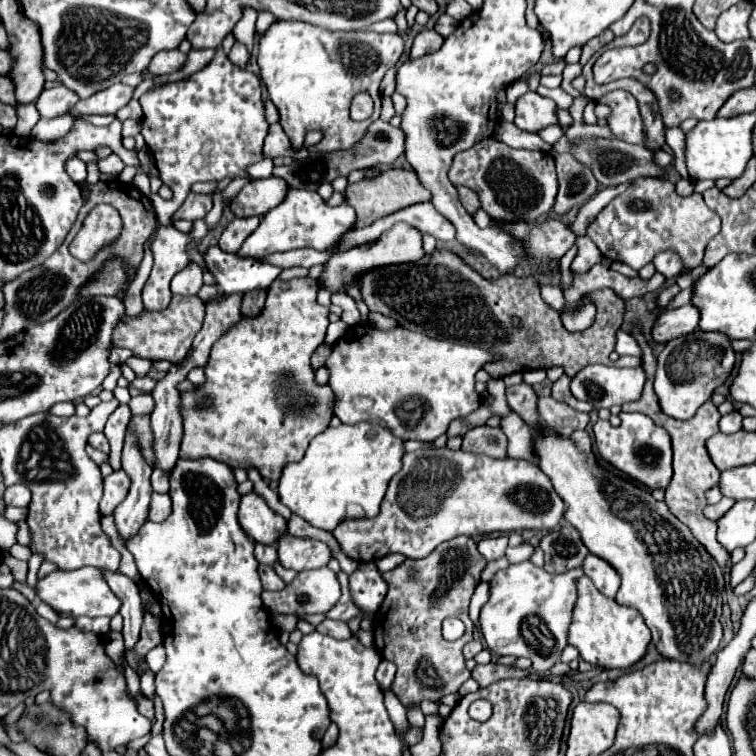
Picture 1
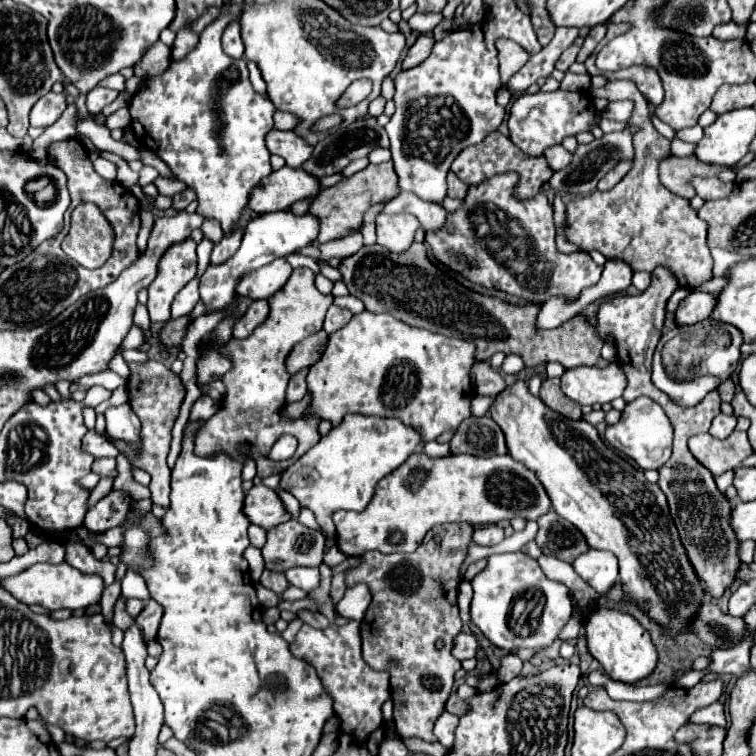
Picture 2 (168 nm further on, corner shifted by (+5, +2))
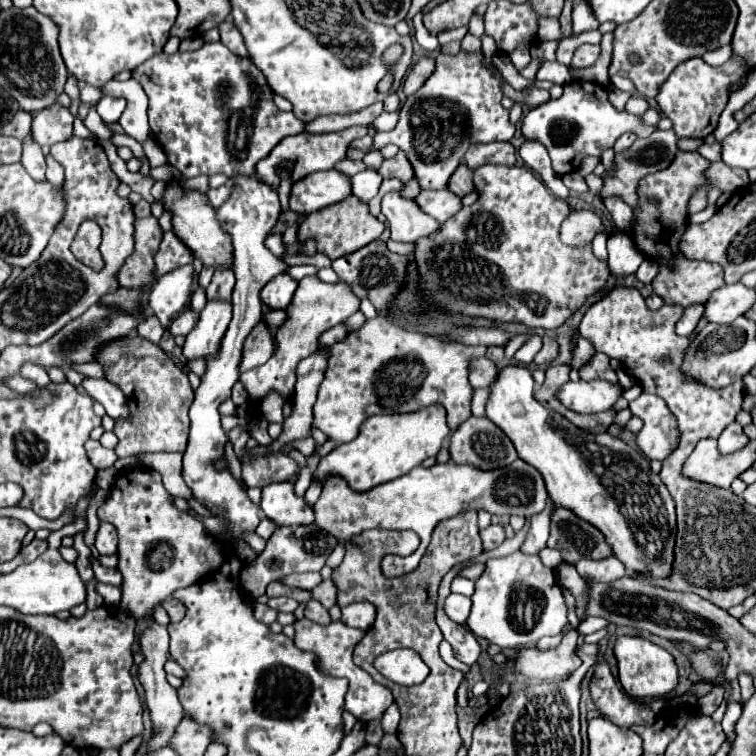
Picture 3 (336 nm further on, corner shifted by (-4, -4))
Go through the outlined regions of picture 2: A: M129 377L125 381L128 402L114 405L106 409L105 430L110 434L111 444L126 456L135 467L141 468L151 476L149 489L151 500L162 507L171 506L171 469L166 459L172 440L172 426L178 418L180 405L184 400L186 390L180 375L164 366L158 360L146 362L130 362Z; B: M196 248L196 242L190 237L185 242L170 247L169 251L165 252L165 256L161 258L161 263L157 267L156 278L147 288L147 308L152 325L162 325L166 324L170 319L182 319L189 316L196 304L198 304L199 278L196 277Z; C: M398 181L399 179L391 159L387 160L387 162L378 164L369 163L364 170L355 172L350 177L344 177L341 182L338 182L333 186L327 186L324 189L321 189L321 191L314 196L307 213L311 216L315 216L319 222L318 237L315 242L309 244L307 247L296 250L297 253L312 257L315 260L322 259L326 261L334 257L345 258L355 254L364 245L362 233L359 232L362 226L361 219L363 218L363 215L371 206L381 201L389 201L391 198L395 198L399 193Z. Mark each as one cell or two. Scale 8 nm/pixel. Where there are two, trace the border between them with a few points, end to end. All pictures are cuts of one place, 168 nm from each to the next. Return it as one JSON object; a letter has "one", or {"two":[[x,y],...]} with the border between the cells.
{"A":{"two":[[126,403],[140,422],[138,443],[133,445],[121,439],[113,439]]},"B":{"two":[[195,277],[173,298],[170,304],[171,318]]},"C":{"two":[[358,231],[356,230],[342,237],[329,239],[322,243],[316,241]]}}

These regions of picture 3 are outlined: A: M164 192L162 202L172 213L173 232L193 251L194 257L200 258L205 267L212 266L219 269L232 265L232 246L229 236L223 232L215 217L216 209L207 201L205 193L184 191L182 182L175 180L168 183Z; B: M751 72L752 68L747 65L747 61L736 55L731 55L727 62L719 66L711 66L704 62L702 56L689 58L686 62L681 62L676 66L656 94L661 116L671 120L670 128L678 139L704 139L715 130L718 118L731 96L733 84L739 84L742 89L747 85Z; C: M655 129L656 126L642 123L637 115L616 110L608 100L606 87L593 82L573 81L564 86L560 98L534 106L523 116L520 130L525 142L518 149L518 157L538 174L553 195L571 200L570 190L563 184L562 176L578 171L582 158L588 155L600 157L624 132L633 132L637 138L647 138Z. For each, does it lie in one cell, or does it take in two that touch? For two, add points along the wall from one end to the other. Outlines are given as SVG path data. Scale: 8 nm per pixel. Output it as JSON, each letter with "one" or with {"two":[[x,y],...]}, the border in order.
{"A":"one","B":"one","C":{"two":[[525,139],[533,138],[542,144],[549,156],[551,167],[561,177]]}}

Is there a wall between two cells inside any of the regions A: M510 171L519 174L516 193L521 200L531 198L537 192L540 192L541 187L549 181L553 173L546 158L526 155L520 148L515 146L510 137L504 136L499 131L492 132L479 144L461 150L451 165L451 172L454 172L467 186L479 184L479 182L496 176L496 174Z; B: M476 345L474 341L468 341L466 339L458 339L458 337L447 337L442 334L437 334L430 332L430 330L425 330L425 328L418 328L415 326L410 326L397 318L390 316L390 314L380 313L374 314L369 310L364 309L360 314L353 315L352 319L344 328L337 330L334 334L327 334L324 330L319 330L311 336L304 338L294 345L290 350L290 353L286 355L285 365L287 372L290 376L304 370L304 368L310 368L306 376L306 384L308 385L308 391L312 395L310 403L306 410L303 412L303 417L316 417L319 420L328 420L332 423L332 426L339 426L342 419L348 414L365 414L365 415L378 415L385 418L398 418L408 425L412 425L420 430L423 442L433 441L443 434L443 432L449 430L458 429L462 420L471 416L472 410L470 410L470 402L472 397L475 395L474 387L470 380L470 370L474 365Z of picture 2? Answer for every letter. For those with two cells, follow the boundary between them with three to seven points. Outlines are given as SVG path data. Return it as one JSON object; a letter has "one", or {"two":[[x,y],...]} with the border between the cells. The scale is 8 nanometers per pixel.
{"A":"one","B":{"two":[[329,334],[326,347],[320,359],[309,367]]}}

